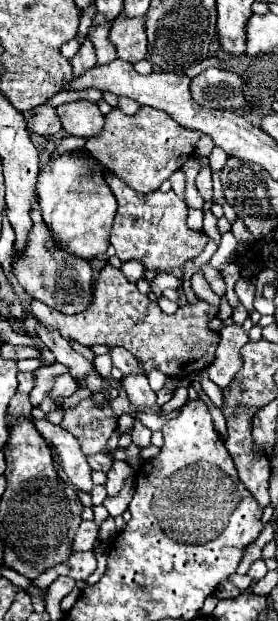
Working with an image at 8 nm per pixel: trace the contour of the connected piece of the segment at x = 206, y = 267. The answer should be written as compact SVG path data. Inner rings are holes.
M206 263L201 267L204 272L204 277L211 289L221 298L224 298L226 295L226 284L223 279L220 277L219 271L215 268L212 268L210 264Z

